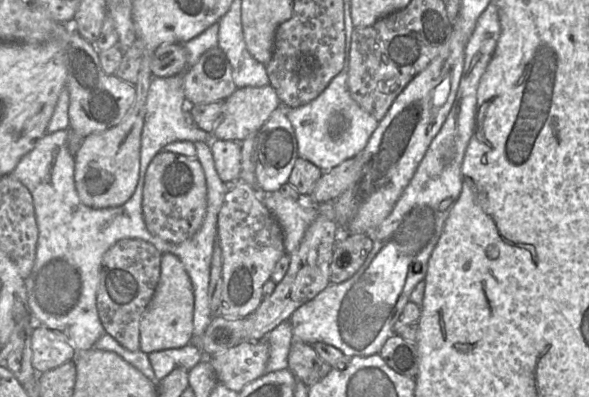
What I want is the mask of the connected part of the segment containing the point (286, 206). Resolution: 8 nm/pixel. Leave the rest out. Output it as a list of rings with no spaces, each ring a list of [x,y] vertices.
[[[279,191],[263,192],[260,198],[282,228],[286,254],[290,255],[294,253],[298,249],[307,228],[317,217],[317,206],[314,204],[309,204],[310,201],[307,200],[307,198],[300,198],[299,201],[286,198],[280,194]]]

